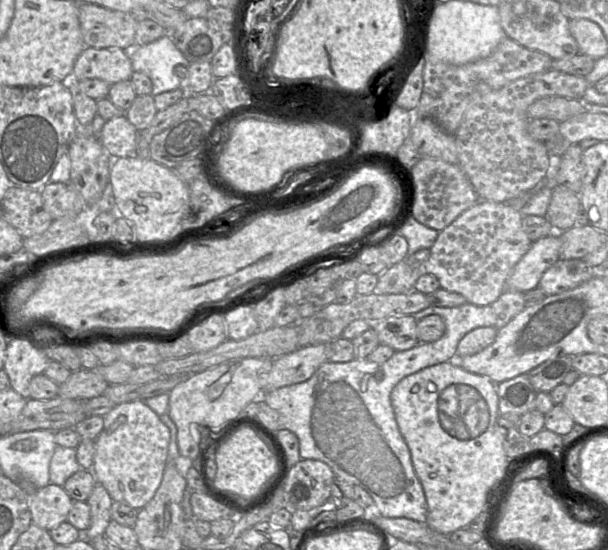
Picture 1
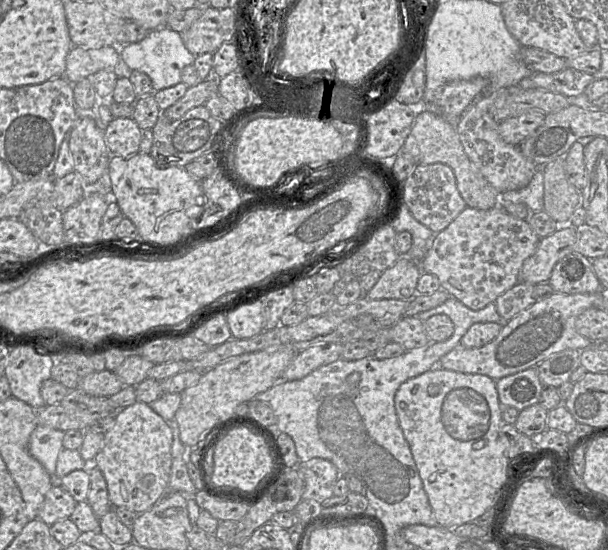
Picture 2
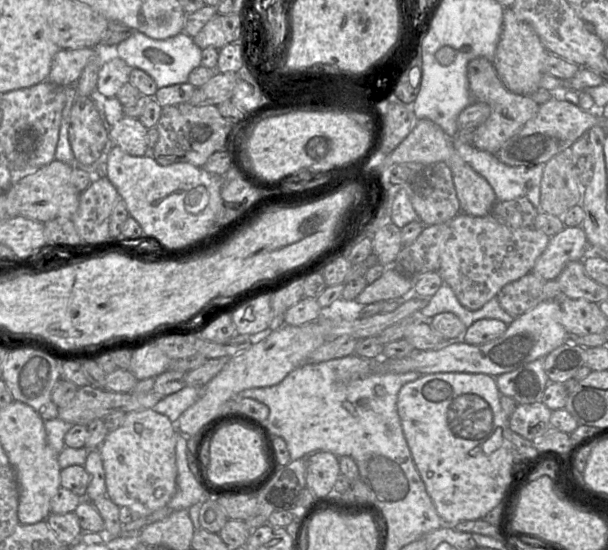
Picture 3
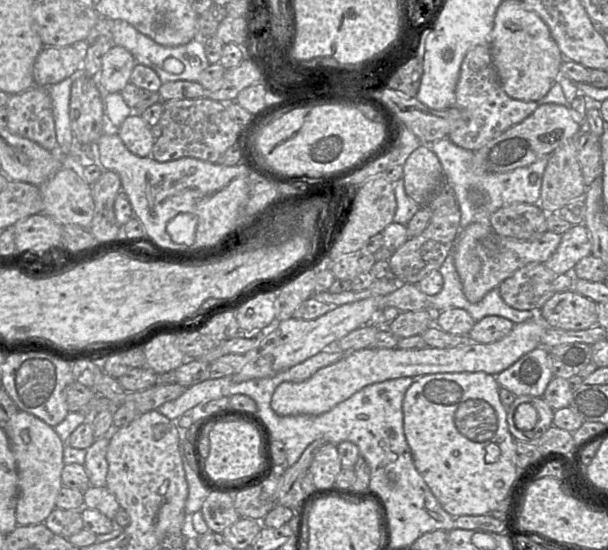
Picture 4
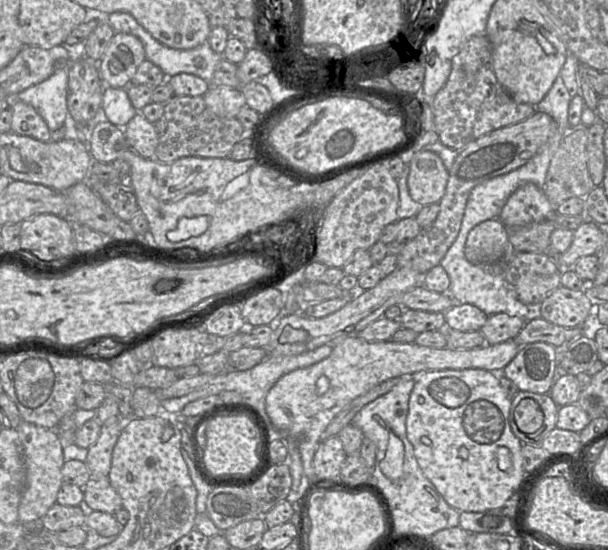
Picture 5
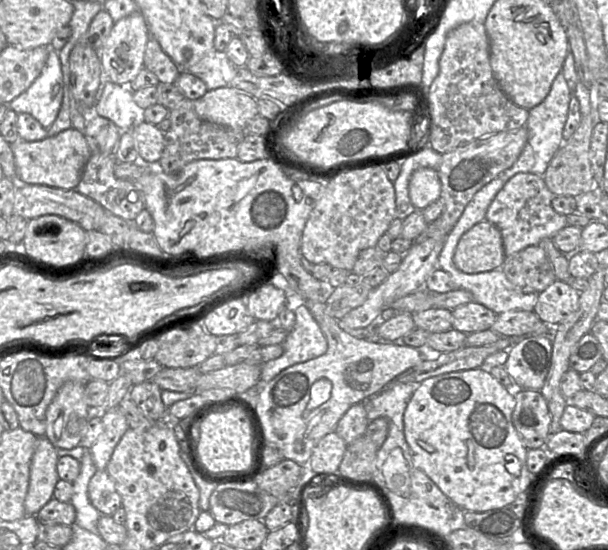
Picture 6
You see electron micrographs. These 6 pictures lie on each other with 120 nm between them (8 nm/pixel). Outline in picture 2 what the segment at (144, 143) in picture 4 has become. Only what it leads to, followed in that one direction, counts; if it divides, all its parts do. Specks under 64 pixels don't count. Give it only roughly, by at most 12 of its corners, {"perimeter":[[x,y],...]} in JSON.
{"perimeter":[[133,118],[104,129],[111,154],[138,153],[142,131]]}

